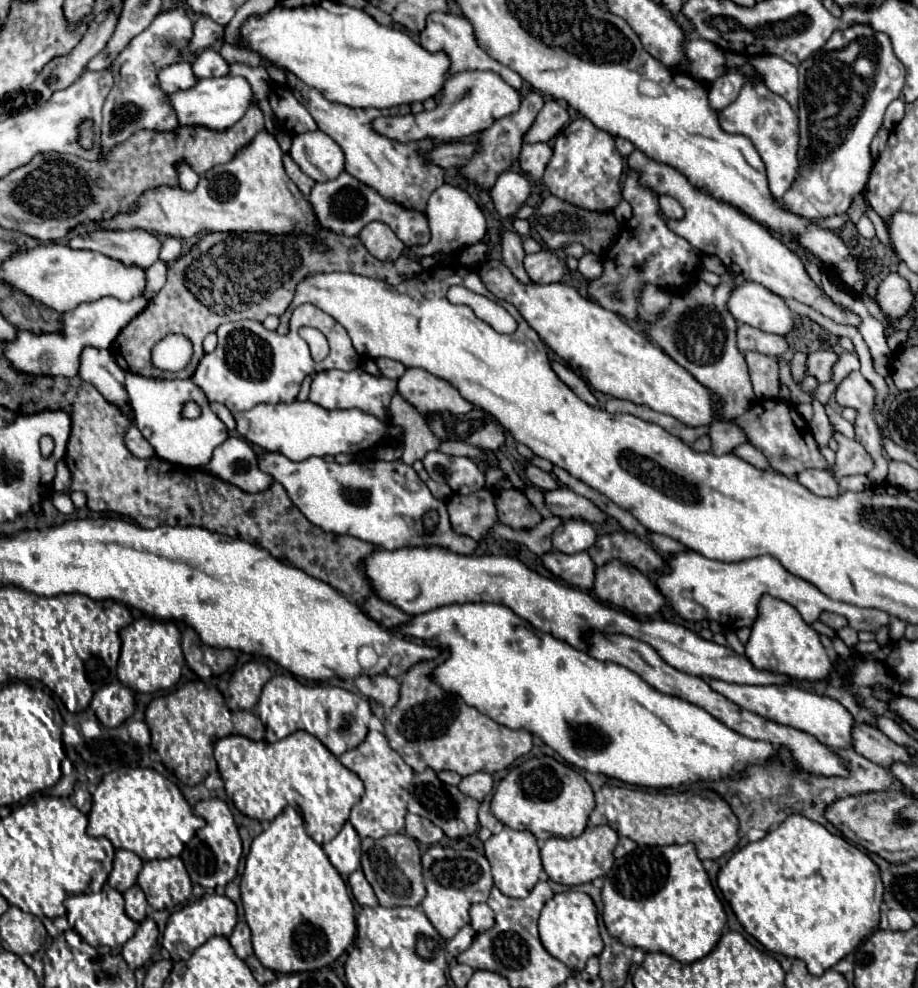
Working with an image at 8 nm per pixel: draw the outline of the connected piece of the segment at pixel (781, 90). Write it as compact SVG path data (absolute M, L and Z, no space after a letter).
M755 56L749 58L749 64L753 66L755 72L759 72L765 80L765 86L785 98L793 110L797 110L797 102L799 102L799 80L797 80L797 68L793 64L789 64L787 60L779 58L779 56Z

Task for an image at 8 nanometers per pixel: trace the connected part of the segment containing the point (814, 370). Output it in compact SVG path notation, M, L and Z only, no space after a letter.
M819 350L819 352L813 352L809 354L807 358L807 368L809 368L809 374L815 376L821 382L829 382L831 376L833 376L833 364L839 360L839 356L831 350Z

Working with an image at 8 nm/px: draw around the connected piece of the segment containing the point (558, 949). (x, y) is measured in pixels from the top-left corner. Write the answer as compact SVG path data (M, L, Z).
M579 890L555 894L551 900L545 902L539 916L539 936L545 950L559 962L563 962L569 970L583 970L585 962L591 956L599 956L603 950L603 940L599 936L597 924L597 908L593 900Z

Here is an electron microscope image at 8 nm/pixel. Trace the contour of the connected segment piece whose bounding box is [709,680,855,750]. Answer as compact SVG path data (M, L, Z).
M709 680L709 686L723 694L727 700L735 702L737 706L759 714L767 720L773 720L777 724L785 724L791 728L797 728L813 738L817 738L823 746L837 750L837 748L849 748L853 746L853 716L851 712L841 706L837 700L829 698L829 696L821 696L815 692L809 692L801 686L795 684L773 684L773 686L741 686L741 684L729 684L723 680Z

